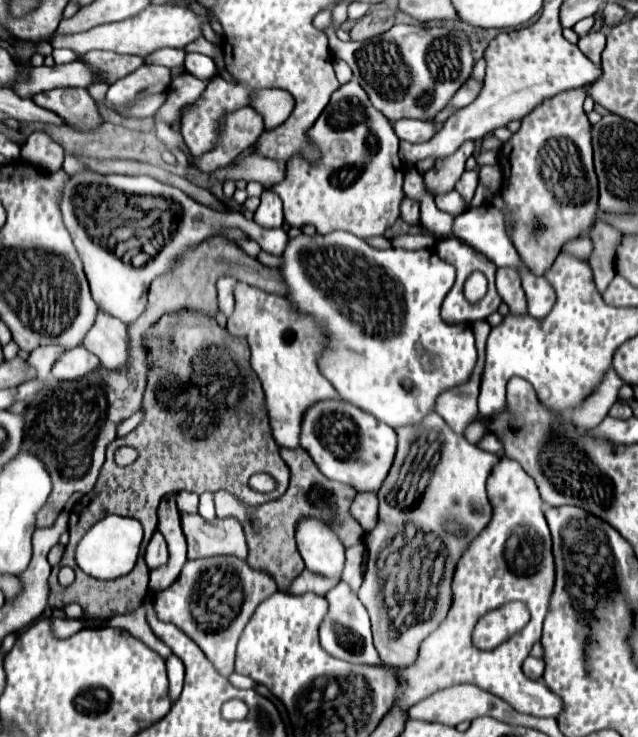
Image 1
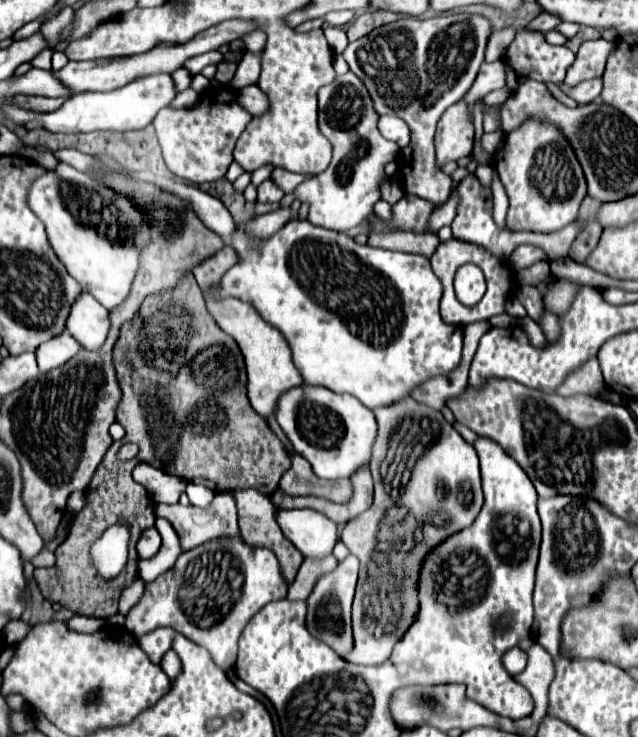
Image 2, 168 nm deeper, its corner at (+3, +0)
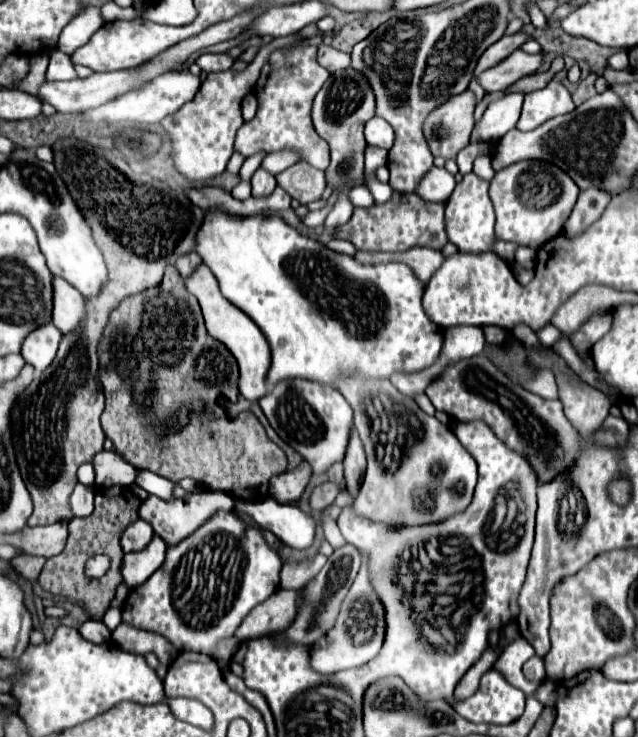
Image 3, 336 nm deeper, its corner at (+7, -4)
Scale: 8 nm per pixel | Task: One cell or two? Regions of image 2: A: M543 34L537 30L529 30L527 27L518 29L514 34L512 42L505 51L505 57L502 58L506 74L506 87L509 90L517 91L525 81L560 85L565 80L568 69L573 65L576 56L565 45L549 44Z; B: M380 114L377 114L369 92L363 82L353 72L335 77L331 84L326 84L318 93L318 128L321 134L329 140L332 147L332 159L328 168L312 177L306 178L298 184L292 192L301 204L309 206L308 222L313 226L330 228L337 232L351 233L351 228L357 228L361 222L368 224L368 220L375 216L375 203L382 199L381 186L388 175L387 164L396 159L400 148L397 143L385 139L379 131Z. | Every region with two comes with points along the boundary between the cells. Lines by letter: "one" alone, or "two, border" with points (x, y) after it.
A: one
B: one

